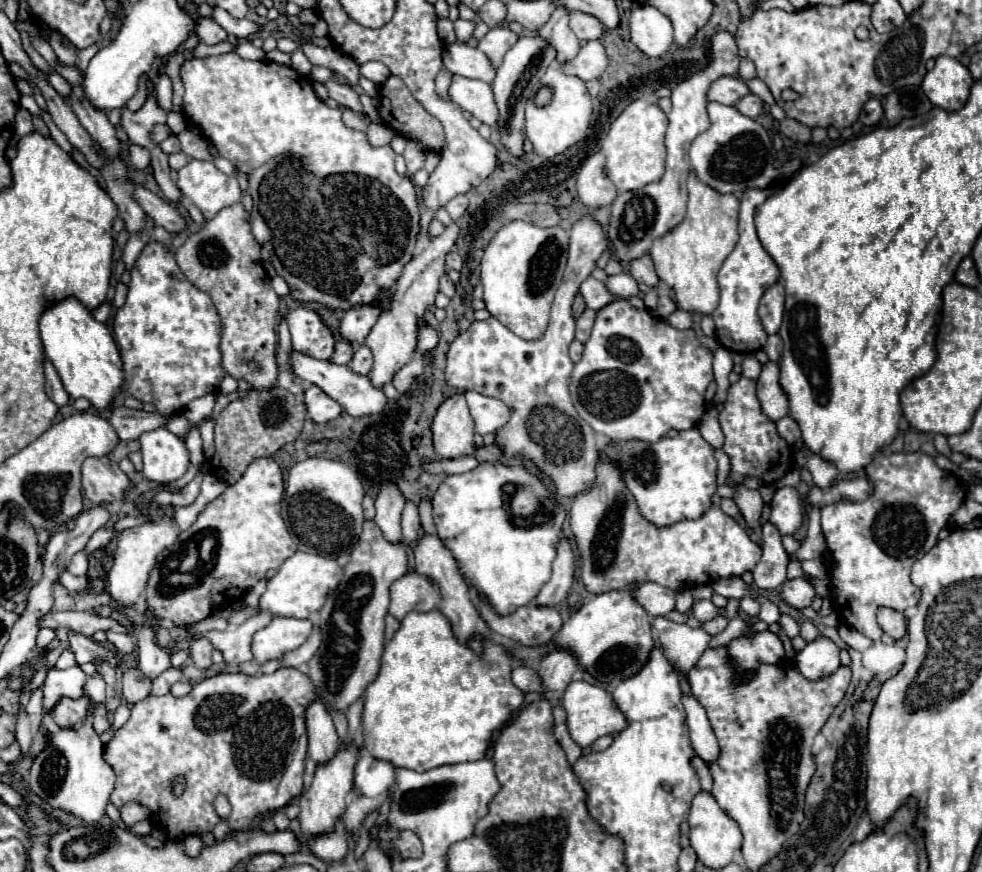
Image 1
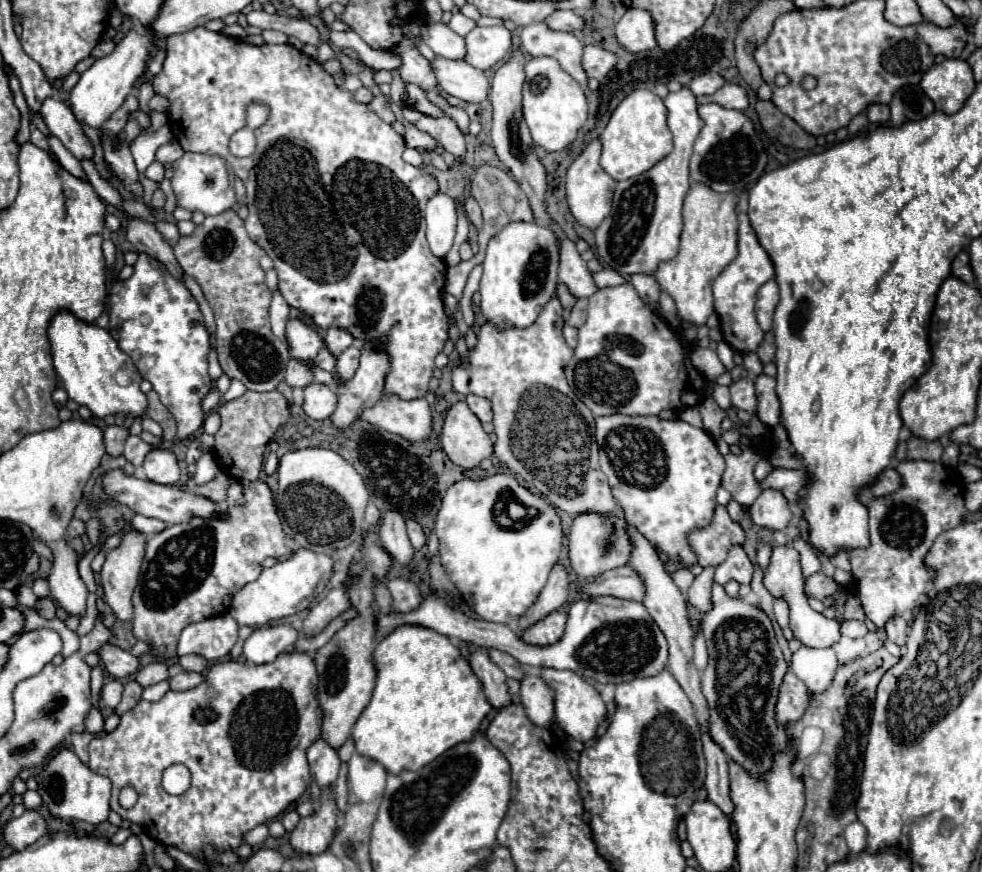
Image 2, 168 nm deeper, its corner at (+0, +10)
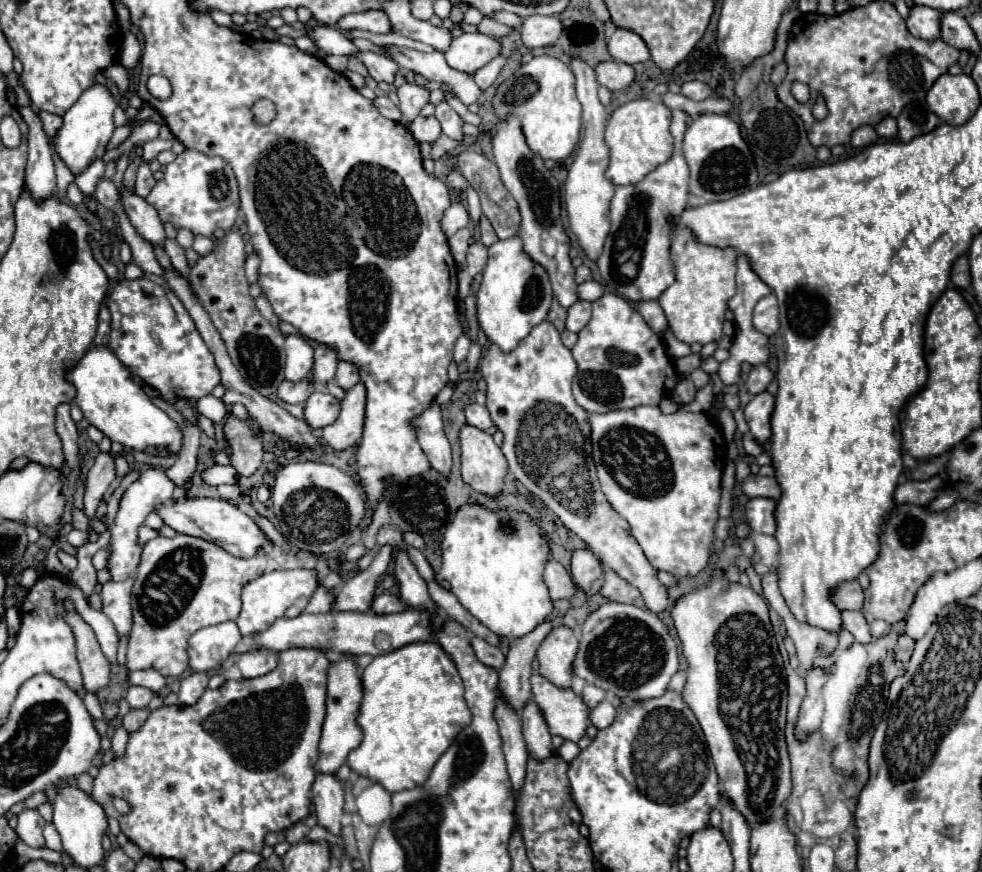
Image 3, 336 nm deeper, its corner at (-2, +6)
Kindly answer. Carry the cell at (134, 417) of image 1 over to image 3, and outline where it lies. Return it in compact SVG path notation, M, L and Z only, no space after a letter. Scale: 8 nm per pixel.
M100 452L94 460L94 466L88 472L86 480L86 496L84 496L84 514L92 520L90 526L96 532L102 532L106 526L94 518L96 506L102 500L102 494L108 490L110 482L116 478L116 466L114 466L114 454Z

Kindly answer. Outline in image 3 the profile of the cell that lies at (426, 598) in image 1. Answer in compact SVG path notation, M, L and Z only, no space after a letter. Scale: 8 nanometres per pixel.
M382 594L382 596L374 598L372 610L376 614L392 614L392 612L406 610L406 604L398 596L394 596L394 594Z

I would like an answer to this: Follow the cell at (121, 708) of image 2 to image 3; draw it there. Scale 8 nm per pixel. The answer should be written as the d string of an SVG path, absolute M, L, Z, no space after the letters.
M132 708L126 716L122 716L122 726L128 732L134 732L134 730L138 730L144 724L144 720L148 718L148 714L150 714L148 708Z

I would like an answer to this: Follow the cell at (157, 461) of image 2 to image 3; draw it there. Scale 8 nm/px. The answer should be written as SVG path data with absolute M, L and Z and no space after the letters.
M148 468L140 474L140 478L124 492L122 500L120 500L120 510L116 514L116 522L112 526L112 538L110 538L110 546L112 546L112 556L108 560L108 570L112 574L112 580L124 580L128 576L132 576L136 572L136 566L140 562L140 552L142 548L136 544L136 532L138 526L144 522L144 518L160 508L166 500L172 498L176 484L166 476L166 472L162 468Z

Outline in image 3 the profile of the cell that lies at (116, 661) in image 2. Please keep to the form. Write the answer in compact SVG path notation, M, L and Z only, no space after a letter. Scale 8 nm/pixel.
M152 668L128 672L128 680L134 686L146 686L146 688L150 688L154 692L160 692L164 688L164 684L166 684L164 676L160 672L156 672L156 670L152 670Z

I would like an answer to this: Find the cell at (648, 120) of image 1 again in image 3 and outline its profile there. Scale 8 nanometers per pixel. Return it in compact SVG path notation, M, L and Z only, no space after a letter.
M636 98L618 106L606 126L606 146L610 148L610 166L606 176L616 186L640 182L672 156L674 138L670 134L670 108L658 98Z

